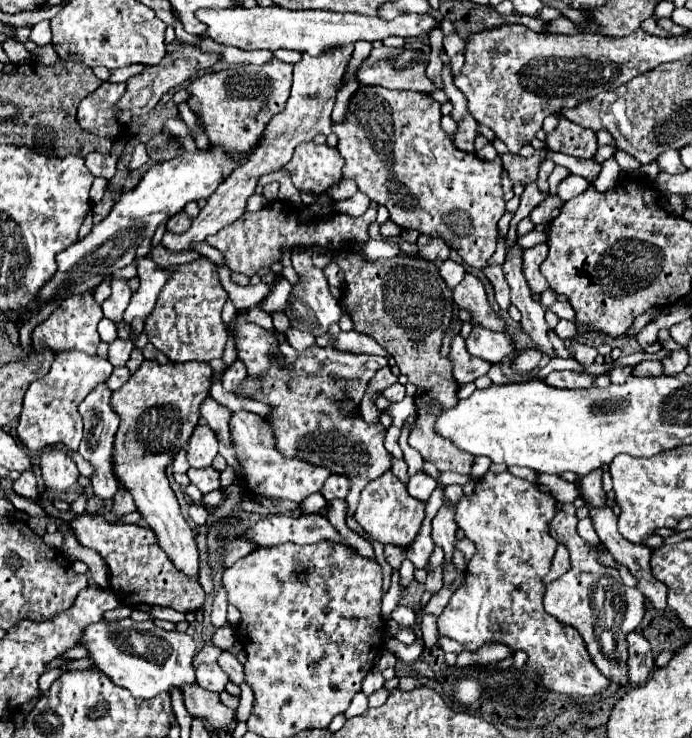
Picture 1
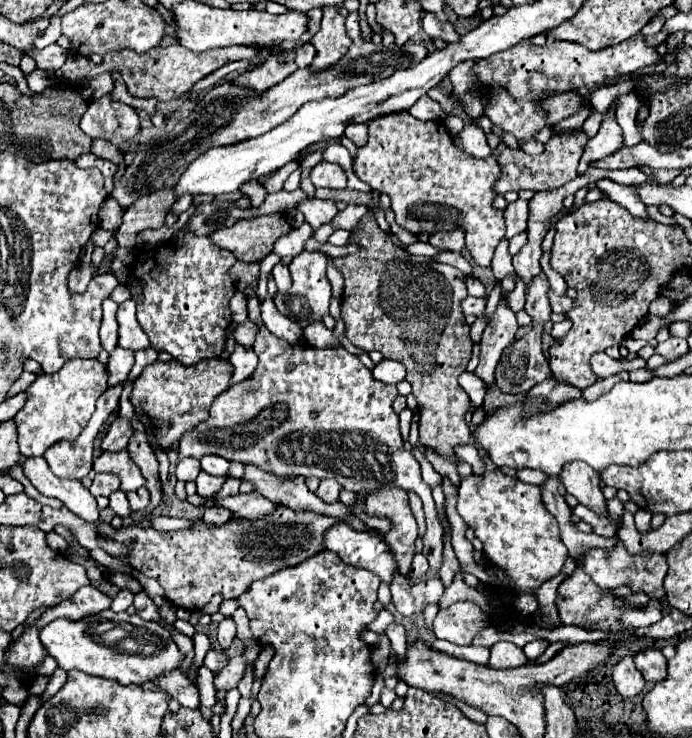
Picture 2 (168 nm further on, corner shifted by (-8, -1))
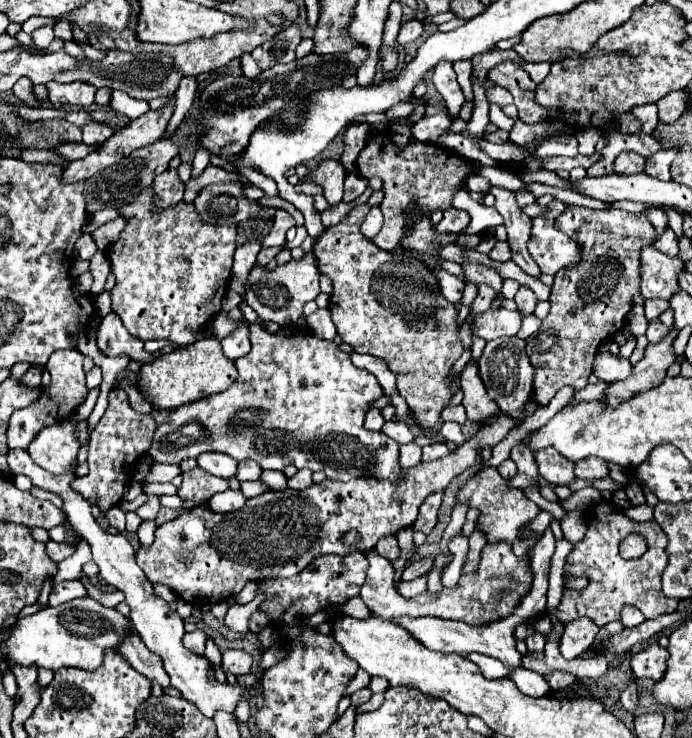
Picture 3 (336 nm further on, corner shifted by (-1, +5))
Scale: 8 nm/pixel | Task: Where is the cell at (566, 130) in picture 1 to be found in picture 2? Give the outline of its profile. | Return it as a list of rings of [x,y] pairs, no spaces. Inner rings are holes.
[[[576,130],[570,136],[554,136],[546,142],[546,150],[538,156],[530,156],[522,150],[510,150],[506,148],[500,154],[500,168],[502,168],[502,176],[498,178],[498,184],[494,184],[494,190],[504,196],[508,190],[554,190],[564,186],[566,182],[570,182],[572,178],[576,178],[576,168],[580,162],[580,156],[584,152],[584,146],[588,142],[588,136],[582,130]]]

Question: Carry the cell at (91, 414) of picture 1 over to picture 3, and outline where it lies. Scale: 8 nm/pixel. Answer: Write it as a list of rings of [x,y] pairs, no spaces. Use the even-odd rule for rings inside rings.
[[[119,504],[111,506],[105,514],[107,514],[107,522],[109,522],[111,526],[115,526],[119,532],[125,530],[125,514],[123,514],[123,510],[119,508]]]

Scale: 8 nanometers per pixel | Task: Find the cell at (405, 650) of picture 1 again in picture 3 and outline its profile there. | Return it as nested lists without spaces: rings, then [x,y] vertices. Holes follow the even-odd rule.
[[[441,568],[439,570],[433,570],[429,574],[429,582],[427,582],[427,592],[433,592],[433,594],[439,594],[443,590],[443,584],[441,584]]]

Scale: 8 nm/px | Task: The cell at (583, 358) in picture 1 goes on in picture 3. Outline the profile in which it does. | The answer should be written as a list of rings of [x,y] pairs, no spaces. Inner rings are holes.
[[[599,352],[593,362],[593,374],[601,380],[625,380],[633,372],[633,366],[627,358],[613,356],[611,352]]]

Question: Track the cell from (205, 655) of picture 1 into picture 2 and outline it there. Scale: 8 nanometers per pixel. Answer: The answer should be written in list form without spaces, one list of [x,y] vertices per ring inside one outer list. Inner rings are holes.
[[[204,666],[198,672],[198,690],[200,690],[200,712],[206,720],[210,720],[212,718],[210,708],[216,704],[216,688],[214,688],[214,674]]]

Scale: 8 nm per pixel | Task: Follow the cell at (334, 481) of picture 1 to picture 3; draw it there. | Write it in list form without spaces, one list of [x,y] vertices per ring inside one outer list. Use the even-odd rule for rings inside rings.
[[[299,470],[293,478],[289,478],[289,488],[293,488],[293,490],[307,490],[311,484],[313,484],[311,470]]]

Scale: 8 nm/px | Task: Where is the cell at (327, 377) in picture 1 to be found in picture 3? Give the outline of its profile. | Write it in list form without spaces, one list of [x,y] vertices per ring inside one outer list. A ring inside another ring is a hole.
[[[253,322],[249,324],[249,340],[251,340],[251,352],[243,358],[239,358],[239,362],[235,362],[235,368],[239,372],[237,380],[219,394],[201,398],[199,402],[187,404],[187,406],[179,406],[179,410],[173,410],[169,414],[169,420],[165,424],[159,424],[153,436],[153,444],[151,450],[147,454],[153,456],[155,462],[163,462],[163,464],[179,464],[185,458],[197,458],[203,452],[223,452],[229,454],[235,460],[255,460],[263,470],[271,468],[271,470],[285,470],[287,464],[293,464],[297,468],[309,468],[311,472],[323,472],[327,478],[331,480],[341,480],[341,482],[349,482],[349,480],[359,480],[359,478],[375,478],[375,480],[389,480],[389,482],[399,482],[403,480],[403,472],[401,472],[401,464],[399,464],[399,444],[395,440],[391,440],[387,434],[383,432],[375,432],[375,430],[367,430],[365,428],[365,416],[369,412],[369,408],[375,404],[375,400],[379,400],[383,396],[383,388],[377,382],[377,378],[373,378],[367,370],[361,370],[357,366],[353,366],[351,356],[345,354],[339,344],[329,342],[329,340],[321,340],[315,334],[309,334],[305,330],[297,330],[295,326],[287,326],[281,328],[279,332],[267,332],[263,328],[263,324]]]

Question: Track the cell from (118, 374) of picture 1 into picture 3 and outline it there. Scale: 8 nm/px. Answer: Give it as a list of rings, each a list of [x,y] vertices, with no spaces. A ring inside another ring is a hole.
[[[77,420],[61,422],[59,426],[47,426],[31,442],[27,452],[33,462],[51,474],[69,474],[77,468],[77,452],[81,442],[77,438]]]

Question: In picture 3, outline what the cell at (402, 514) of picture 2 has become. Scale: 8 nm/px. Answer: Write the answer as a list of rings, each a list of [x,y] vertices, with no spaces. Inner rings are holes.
[[[387,534],[387,536],[383,536],[383,538],[377,542],[375,548],[377,548],[379,554],[383,554],[383,556],[389,558],[389,560],[397,560],[397,558],[399,558],[399,552],[401,552],[395,534]]]

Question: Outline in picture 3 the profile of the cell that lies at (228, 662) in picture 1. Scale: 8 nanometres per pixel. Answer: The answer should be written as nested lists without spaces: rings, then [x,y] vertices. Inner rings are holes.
[[[195,630],[195,632],[183,636],[183,644],[185,644],[191,652],[195,652],[195,654],[199,654],[199,656],[203,656],[203,652],[205,652],[205,642],[207,642],[207,636],[205,636],[203,630]]]

